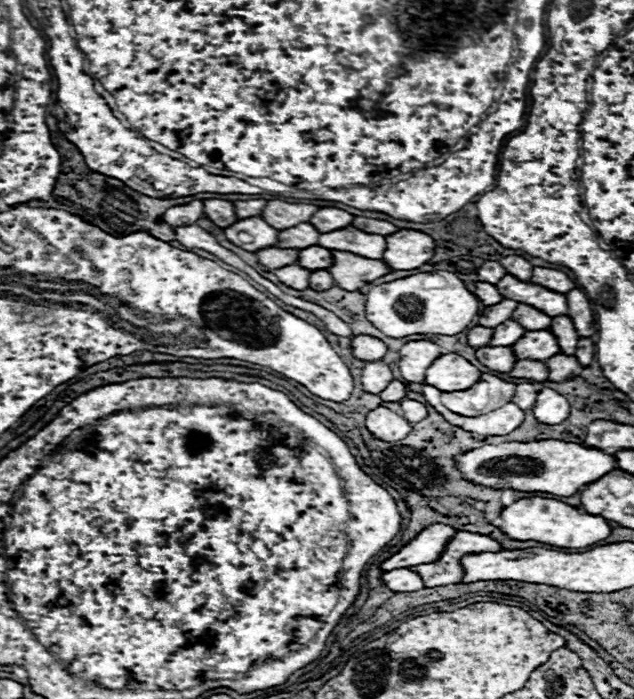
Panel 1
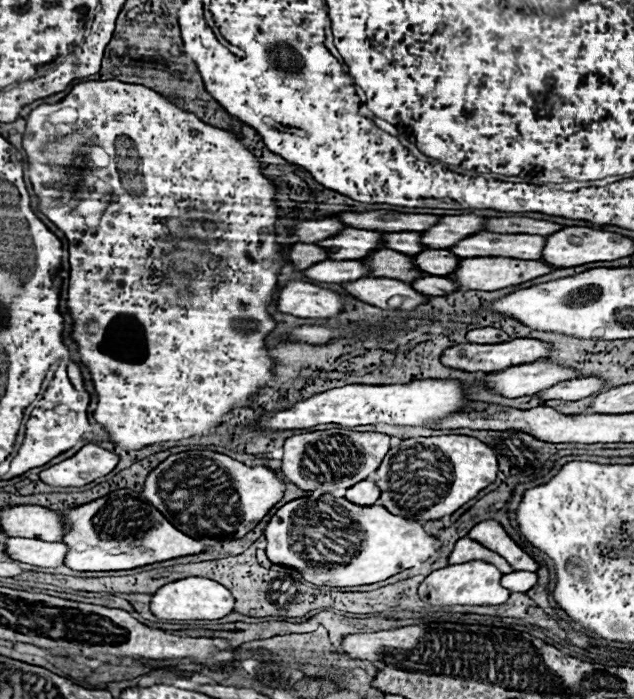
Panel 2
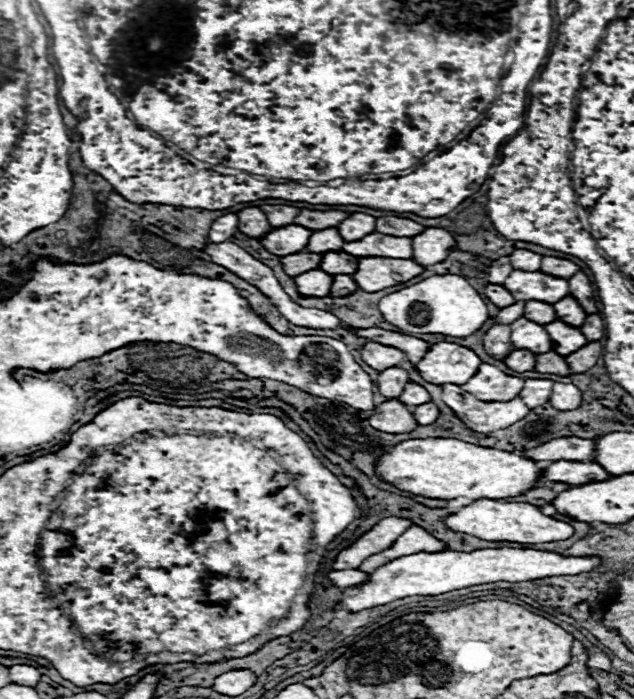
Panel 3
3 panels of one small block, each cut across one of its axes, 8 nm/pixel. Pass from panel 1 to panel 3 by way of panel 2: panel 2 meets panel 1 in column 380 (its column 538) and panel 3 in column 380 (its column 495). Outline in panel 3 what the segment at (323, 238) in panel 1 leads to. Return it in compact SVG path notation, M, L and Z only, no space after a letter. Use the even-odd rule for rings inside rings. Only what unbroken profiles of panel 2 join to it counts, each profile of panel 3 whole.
M374 232L356 242L346 242L342 248L352 256L382 256L382 258L412 258L412 240Z

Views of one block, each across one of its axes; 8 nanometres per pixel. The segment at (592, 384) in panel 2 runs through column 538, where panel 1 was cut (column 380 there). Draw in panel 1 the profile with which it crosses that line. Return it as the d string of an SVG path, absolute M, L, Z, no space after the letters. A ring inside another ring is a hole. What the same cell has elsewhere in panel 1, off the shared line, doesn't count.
M392 380L380 394L378 394L382 400L386 402L396 402L396 400L402 400L406 396L406 386L398 380Z

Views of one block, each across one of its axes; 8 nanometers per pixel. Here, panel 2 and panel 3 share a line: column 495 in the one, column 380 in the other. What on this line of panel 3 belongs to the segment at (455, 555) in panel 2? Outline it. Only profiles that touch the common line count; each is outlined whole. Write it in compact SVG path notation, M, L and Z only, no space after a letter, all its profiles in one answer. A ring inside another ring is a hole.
M410 526L402 536L398 536L398 540L384 552L380 554L374 554L374 556L368 556L360 566L358 570L362 572L370 572L370 570L376 570L378 566L390 562L390 560L396 560L396 558L402 558L406 554L416 554L416 552L442 552L444 550L444 544L430 536L428 532L424 532L422 528L418 526Z

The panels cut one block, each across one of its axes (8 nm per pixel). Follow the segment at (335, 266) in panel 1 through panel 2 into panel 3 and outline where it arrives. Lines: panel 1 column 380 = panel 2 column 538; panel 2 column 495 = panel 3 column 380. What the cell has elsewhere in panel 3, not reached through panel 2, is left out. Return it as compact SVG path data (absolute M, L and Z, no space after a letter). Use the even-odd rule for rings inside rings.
M359 257L358 270L352 274L364 292L378 292L422 274L424 268L413 259Z

